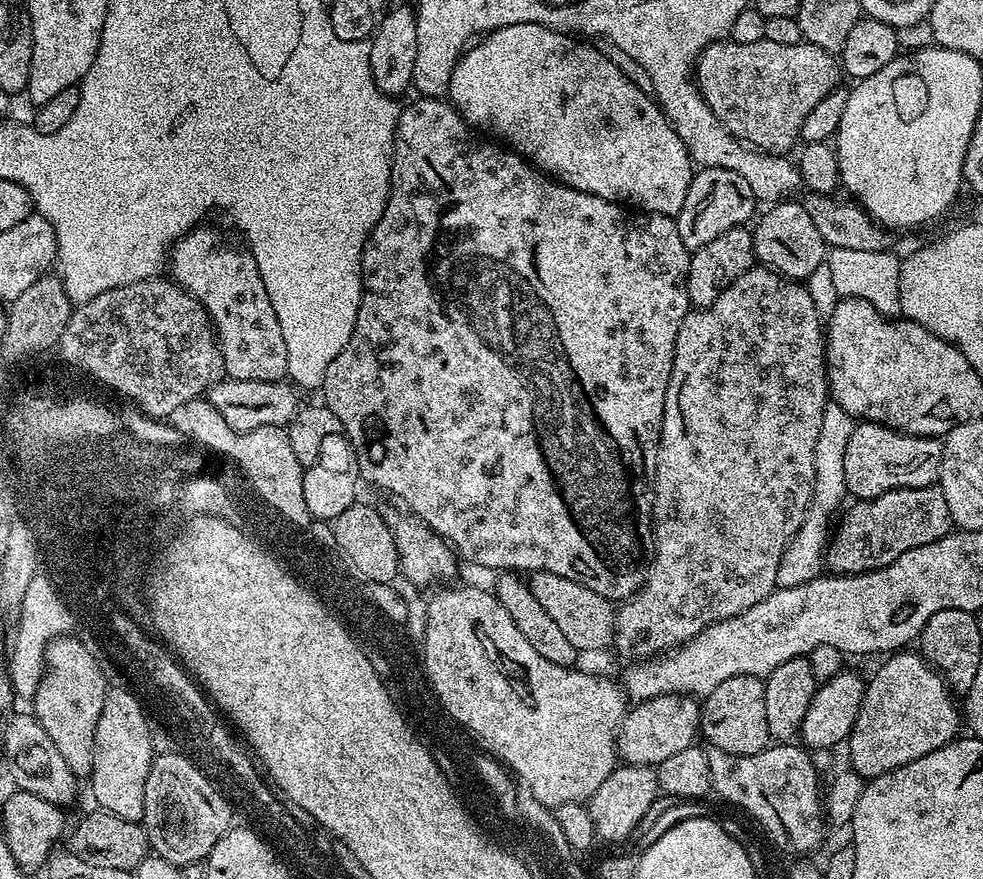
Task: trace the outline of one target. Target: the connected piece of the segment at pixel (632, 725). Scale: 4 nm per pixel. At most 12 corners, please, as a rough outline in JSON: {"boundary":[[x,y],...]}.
{"boundary":[[655,696],[620,724],[624,764],[658,766],[697,743],[701,701]]}

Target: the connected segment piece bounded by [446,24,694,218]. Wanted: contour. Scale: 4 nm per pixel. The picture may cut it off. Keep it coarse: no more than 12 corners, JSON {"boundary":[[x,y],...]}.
{"boundary":[[541,24],[477,39],[447,99],[545,176],[675,218],[659,103]]}

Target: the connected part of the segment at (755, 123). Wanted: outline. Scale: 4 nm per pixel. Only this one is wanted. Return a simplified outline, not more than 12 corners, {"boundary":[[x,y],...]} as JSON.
{"boundary":[[731,38],[696,85],[745,144],[791,153],[842,69],[807,42]]}

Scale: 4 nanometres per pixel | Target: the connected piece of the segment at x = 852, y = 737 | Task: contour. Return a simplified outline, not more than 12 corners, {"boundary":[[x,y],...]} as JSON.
{"boundary":[[901,650],[867,681],[847,738],[861,778],[957,739],[944,677]]}

